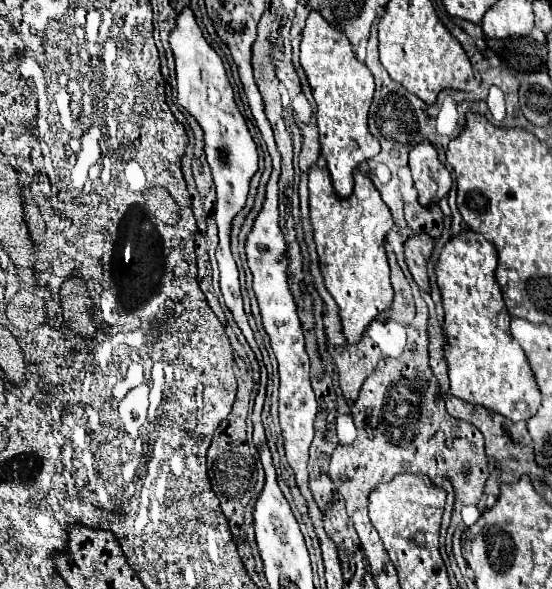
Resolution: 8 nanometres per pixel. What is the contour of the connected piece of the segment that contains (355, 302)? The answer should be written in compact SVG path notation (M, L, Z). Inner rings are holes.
M314 163L308 171L310 187L310 219L314 227L316 251L328 291L340 307L340 319L348 343L358 343L368 323L390 307L394 289L390 283L390 267L386 259L386 233L392 229L392 215L382 201L372 179L358 169L354 171L354 193L346 199L338 197L326 167Z

